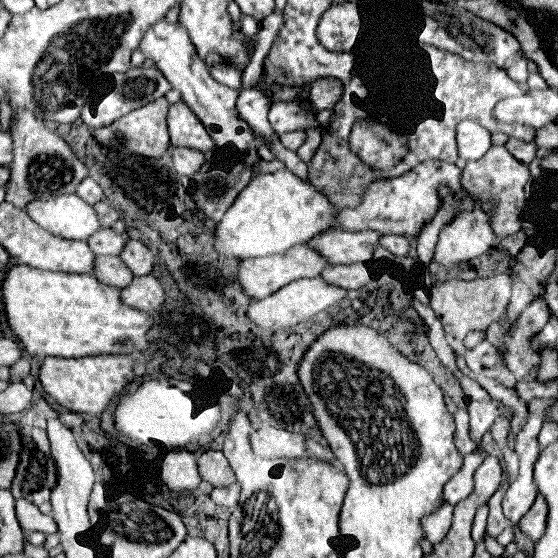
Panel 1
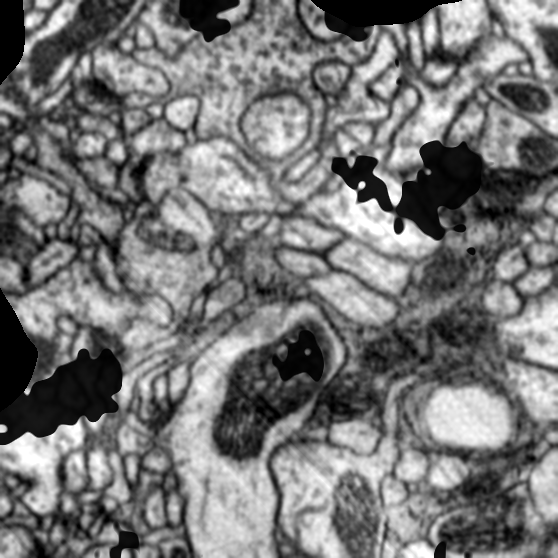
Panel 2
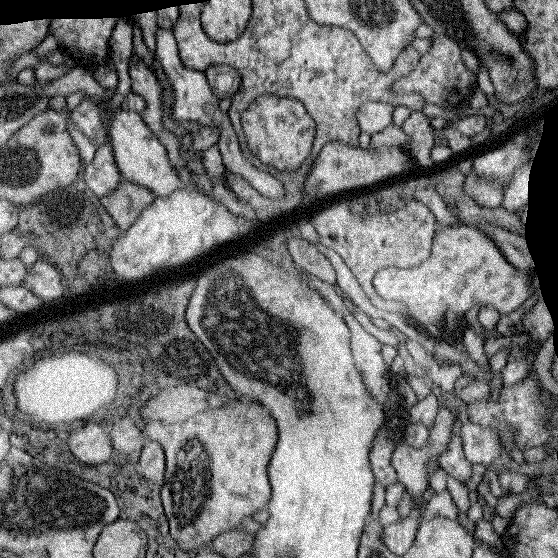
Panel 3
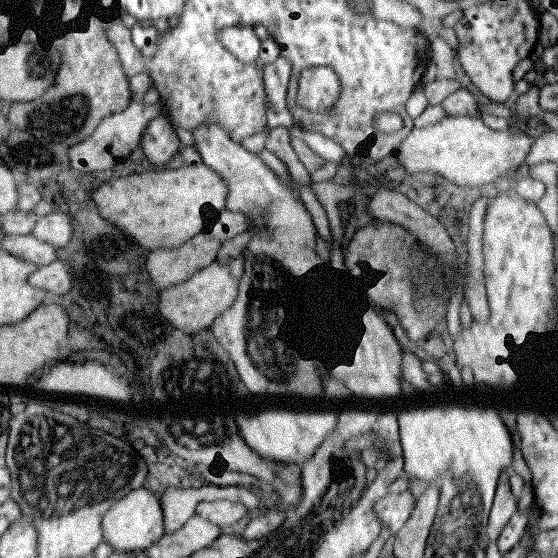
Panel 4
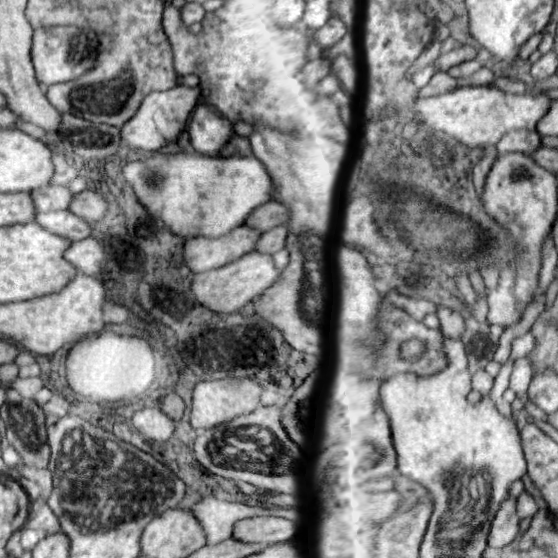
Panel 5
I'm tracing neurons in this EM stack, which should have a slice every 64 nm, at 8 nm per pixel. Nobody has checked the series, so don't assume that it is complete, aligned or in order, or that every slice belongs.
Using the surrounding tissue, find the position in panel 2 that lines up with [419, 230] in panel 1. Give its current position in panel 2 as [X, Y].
[226, 208]

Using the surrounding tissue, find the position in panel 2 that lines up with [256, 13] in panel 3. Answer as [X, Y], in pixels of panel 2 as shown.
[294, 10]

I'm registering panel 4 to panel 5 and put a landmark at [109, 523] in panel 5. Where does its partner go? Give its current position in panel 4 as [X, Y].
[66, 510]

